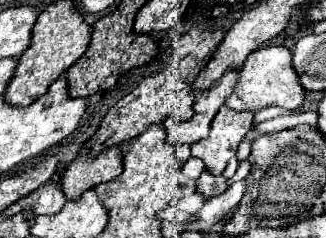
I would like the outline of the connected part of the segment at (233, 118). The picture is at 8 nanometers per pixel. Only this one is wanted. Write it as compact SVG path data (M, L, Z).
M220 106L208 138L192 144L192 156L204 160L206 168L214 174L222 174L228 160L236 154L240 140L252 128L252 118L252 112L232 112L228 106Z

